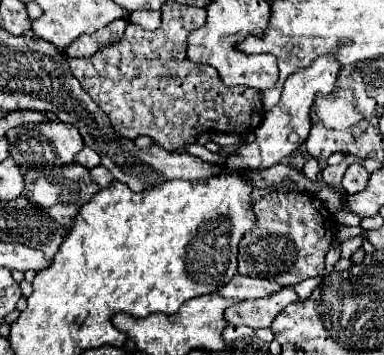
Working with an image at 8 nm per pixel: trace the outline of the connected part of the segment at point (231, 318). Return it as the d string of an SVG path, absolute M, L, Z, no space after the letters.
M283 287L267 297L243 299L225 309L225 321L231 325L247 325L251 329L271 327L273 319L291 303L299 301L293 287Z

